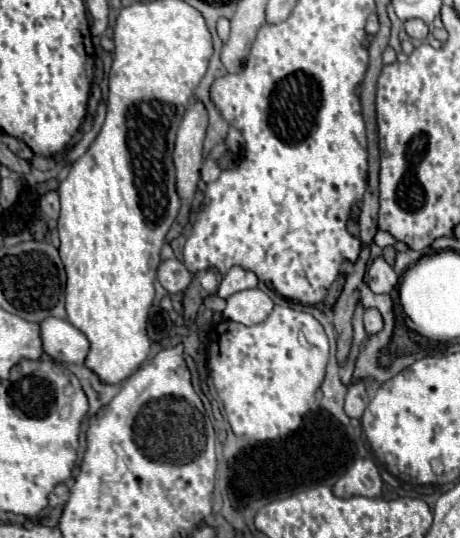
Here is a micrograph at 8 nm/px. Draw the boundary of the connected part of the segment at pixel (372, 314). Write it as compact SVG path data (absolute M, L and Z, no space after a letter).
M364 309L364 329L368 335L376 335L378 331L382 331L384 327L384 319L380 315L378 309Z

